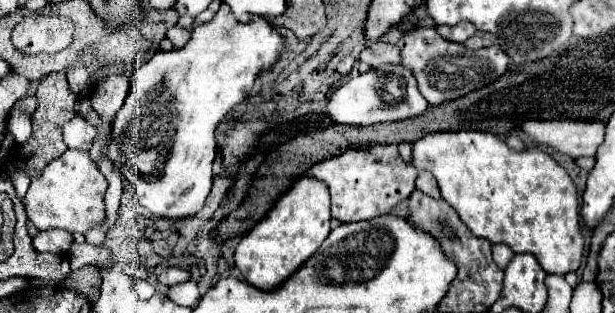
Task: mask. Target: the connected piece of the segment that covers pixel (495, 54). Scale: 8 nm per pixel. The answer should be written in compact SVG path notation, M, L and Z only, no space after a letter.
M416 27L408 31L396 45L402 55L402 65L414 73L418 81L418 91L430 105L458 99L470 91L494 83L510 65L510 57L506 57L506 53L502 53L498 45L478 51L466 49L460 43L452 43L440 37L434 27Z

